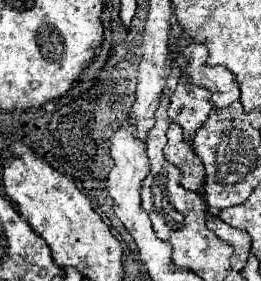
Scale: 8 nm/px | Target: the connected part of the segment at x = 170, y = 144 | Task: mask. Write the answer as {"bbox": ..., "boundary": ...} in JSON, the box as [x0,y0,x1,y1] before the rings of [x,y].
{"bbox":[165,124,205,192],"boundary":[[[171,124],[169,130],[167,130],[165,158],[181,170],[181,174],[183,174],[181,184],[187,190],[203,192],[203,186],[205,186],[203,162],[201,162],[201,158],[197,158],[197,154],[193,152],[191,144],[185,142],[183,130],[181,130],[179,124]]]}

